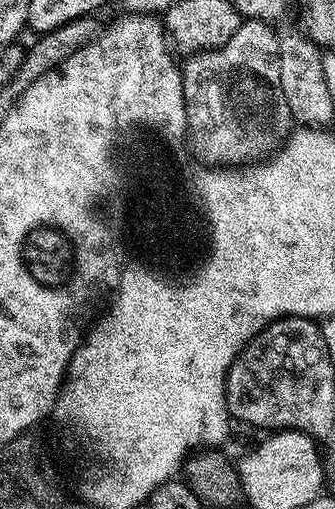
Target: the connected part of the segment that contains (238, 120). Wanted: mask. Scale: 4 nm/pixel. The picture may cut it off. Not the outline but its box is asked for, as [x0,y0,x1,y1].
[183,19,294,169]

